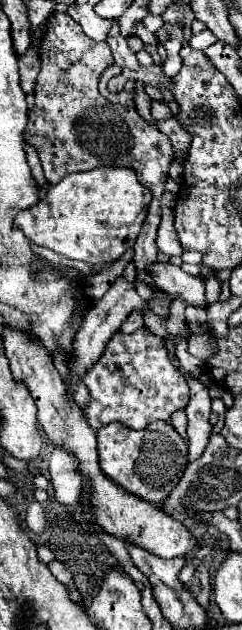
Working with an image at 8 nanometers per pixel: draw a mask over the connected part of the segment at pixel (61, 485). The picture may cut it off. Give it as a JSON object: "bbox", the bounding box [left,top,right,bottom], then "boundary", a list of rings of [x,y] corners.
{"bbox":[49,451,81,507],"boundary":[[[53,451],[49,459],[49,473],[55,499],[61,505],[77,507],[77,495],[81,493],[81,483],[77,483],[77,475],[73,475],[73,459],[69,459],[69,455],[61,455],[61,451]]]}

